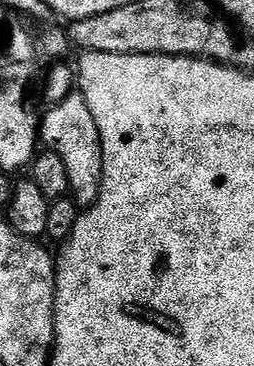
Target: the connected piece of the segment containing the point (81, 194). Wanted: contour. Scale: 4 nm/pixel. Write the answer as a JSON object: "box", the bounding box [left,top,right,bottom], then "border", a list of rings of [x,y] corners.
{"box":[40,90,104,210],"border":[[[73,90],[61,101],[55,103],[41,117],[40,142],[49,150],[60,156],[69,173],[70,196],[80,209],[85,210],[97,202],[101,194],[101,184],[104,179],[102,168],[102,140],[98,124],[91,115],[85,96],[79,90]]]}

